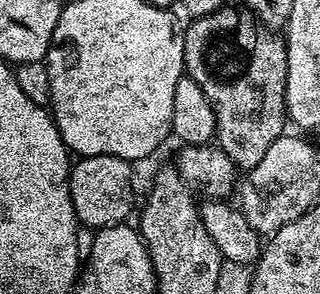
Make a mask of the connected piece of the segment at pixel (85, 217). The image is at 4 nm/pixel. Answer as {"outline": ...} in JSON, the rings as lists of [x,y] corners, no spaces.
{"outline":[[[94,156],[80,158],[71,167],[68,187],[74,204],[77,223],[85,227],[118,226],[129,221],[128,213],[132,210],[132,166],[127,158]]]}

